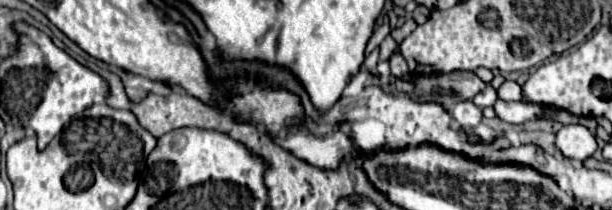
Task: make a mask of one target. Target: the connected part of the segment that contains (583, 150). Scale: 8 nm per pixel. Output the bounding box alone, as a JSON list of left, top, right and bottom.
[556,124,596,160]

